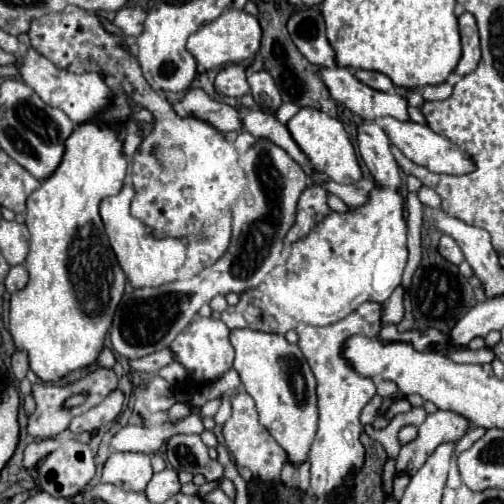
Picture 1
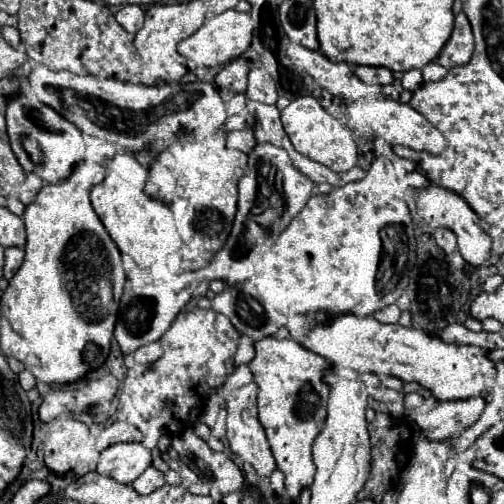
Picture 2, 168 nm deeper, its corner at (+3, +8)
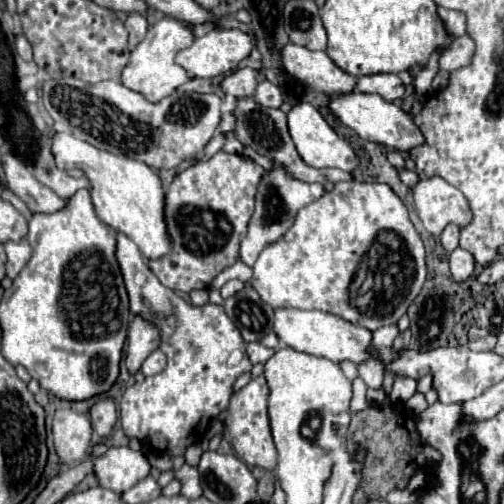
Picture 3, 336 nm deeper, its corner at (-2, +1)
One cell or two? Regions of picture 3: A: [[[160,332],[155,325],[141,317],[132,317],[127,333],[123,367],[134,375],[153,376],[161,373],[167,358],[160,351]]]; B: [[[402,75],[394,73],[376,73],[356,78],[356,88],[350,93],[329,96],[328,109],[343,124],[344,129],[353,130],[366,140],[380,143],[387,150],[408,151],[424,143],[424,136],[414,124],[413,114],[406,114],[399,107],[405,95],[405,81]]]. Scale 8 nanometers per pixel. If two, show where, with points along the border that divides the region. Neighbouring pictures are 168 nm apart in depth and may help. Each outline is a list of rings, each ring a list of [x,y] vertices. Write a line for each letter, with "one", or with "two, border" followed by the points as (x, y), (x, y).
A: two, border (158, 348), (143, 361), (140, 373)
B: two, border (355, 90), (379, 94), (387, 100), (398, 103)

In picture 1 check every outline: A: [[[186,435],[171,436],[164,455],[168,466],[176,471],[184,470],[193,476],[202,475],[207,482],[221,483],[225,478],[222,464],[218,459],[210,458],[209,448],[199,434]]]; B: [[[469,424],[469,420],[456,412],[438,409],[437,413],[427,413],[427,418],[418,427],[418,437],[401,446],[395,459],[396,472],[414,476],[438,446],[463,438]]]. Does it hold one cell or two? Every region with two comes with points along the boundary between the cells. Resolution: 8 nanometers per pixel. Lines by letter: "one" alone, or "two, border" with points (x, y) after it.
A: one
B: one

